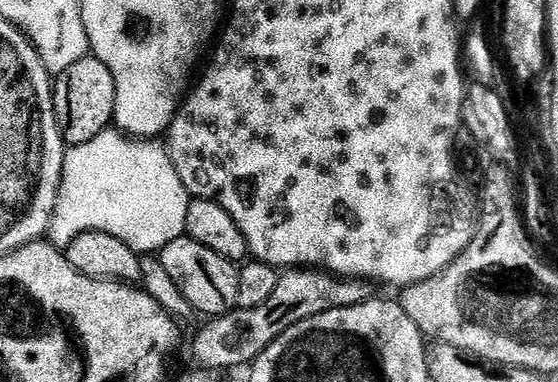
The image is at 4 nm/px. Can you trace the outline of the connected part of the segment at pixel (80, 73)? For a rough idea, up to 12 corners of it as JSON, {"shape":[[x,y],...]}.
{"shape":[[91,55],[57,76],[58,127],[83,147],[113,124],[116,84]]}

